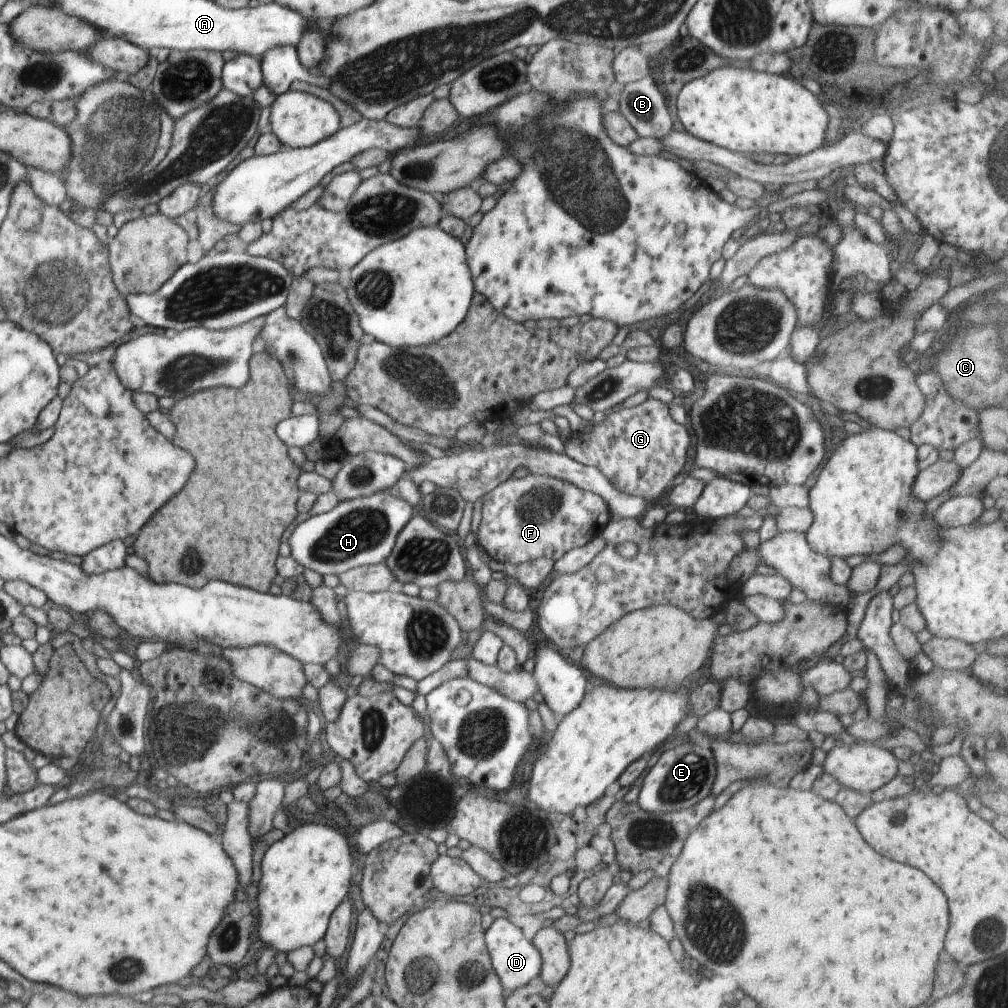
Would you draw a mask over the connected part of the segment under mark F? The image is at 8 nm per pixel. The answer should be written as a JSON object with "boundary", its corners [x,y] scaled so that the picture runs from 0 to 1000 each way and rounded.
{"boundary":[[[524,471],[516,475],[504,474],[479,493],[478,516],[474,522],[473,540],[494,559],[516,561],[536,554],[552,559],[562,548],[580,542],[595,531],[605,516],[605,508],[597,492],[577,486],[565,478],[543,471]]]}

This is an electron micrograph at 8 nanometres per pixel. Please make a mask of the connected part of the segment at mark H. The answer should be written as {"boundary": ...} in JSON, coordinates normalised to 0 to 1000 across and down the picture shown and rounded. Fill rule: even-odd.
{"boundary":[[[376,487],[367,493],[358,493],[347,497],[337,497],[329,507],[309,513],[297,520],[286,537],[289,552],[300,563],[319,570],[339,570],[345,565],[362,561],[382,559],[389,549],[392,537],[403,520],[411,513],[410,503],[396,493],[391,493],[386,487]]]}

